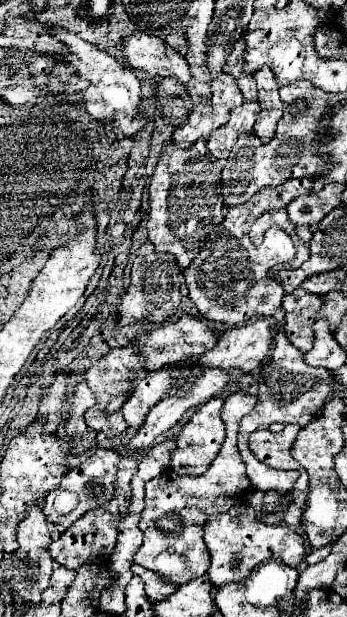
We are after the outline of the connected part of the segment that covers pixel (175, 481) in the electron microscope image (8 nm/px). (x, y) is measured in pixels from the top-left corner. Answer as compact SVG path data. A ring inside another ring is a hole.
M233 392L225 398L221 416L227 438L205 474L179 476L171 470L165 470L161 476L145 484L145 510L141 512L139 522L139 528L143 532L143 546L135 554L135 564L153 570L157 576L171 580L175 586L187 584L207 572L211 556L203 542L203 524L211 514L227 512L251 490L251 482L247 480L245 464L237 448L237 432L241 418L253 410L255 402L257 398L245 392Z

